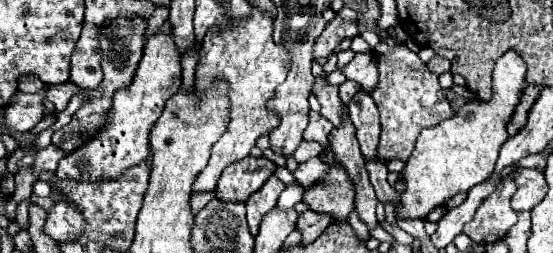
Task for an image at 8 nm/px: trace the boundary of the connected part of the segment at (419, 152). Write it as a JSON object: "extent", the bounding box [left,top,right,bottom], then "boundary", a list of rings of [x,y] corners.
{"extent":[398,50,528,218],"boundary":[[[508,50],[496,62],[494,80],[492,80],[492,98],[488,102],[474,98],[474,100],[466,102],[454,114],[454,118],[444,120],[434,128],[422,130],[422,134],[420,134],[420,138],[416,142],[416,148],[414,148],[410,160],[406,162],[406,168],[404,168],[406,192],[402,194],[402,206],[398,208],[402,218],[426,218],[426,214],[430,210],[444,204],[444,200],[448,200],[450,196],[454,196],[458,192],[468,192],[472,186],[476,186],[476,184],[484,182],[486,178],[490,178],[490,174],[494,172],[494,166],[496,166],[498,152],[500,152],[502,144],[508,140],[506,124],[510,122],[510,118],[512,118],[512,114],[514,114],[514,110],[516,110],[516,106],[520,102],[522,90],[526,88],[526,70],[528,68],[526,68],[524,60],[514,50]]]}

